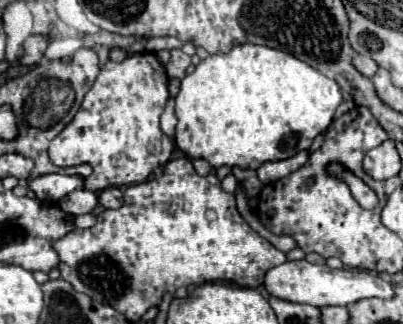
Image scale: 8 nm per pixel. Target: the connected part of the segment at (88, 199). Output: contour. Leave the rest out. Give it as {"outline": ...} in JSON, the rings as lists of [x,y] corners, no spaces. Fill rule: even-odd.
{"outline":[[[80,188],[80,190],[76,190],[76,192],[70,192],[64,200],[60,200],[60,208],[62,208],[64,212],[68,212],[68,214],[74,214],[74,216],[78,216],[78,214],[88,214],[88,212],[92,212],[96,206],[98,206],[98,196],[96,196],[96,192],[84,190],[84,188]]]}

